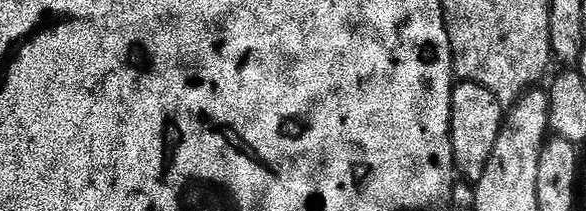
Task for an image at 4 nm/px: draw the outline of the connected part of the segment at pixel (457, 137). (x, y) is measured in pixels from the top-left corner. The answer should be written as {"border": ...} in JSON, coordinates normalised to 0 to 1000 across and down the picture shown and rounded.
{"border":[[[783,384],[770,431],[770,692],[782,834],[809,867],[828,829],[828,791],[841,735],[841,678],[862,569],[862,502],[828,412],[805,384]]]}

